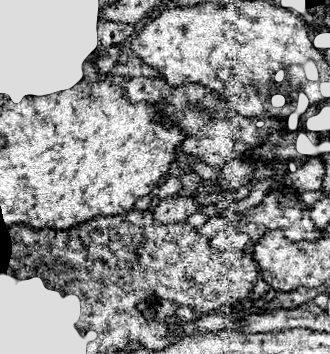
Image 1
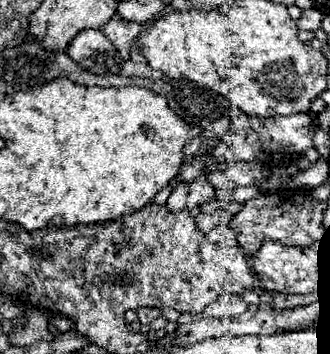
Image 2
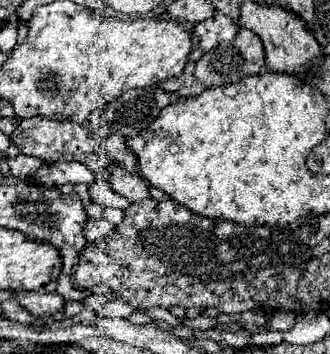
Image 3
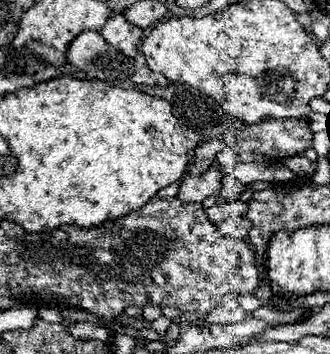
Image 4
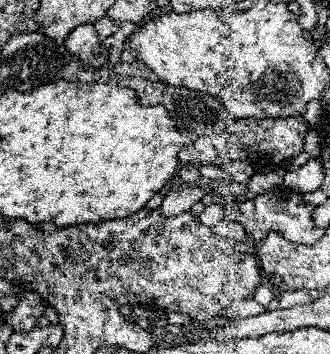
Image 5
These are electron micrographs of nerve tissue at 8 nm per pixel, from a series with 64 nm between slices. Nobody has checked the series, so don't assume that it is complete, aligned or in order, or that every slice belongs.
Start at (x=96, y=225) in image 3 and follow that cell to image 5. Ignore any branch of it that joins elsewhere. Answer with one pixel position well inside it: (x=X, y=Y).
(x=231, y=229)

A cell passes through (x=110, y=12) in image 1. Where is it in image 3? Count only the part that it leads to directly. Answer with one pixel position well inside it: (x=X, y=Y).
(x=193, y=8)

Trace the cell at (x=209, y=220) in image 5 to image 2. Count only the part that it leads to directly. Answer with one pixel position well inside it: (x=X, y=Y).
(x=204, y=223)

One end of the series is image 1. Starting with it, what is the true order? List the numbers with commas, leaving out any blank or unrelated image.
1, 5, 2, 4, 3

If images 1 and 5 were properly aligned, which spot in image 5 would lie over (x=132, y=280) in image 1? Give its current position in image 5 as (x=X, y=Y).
(x=125, y=283)

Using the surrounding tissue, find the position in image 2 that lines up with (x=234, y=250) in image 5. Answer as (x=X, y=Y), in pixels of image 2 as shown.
(x=227, y=256)

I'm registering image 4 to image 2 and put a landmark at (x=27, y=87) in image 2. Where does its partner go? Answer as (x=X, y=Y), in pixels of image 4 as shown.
(x=27, y=83)

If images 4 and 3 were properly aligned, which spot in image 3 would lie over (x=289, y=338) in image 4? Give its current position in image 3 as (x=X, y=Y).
(x=31, y=336)

